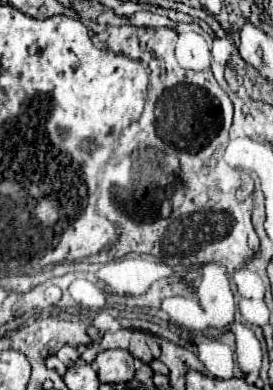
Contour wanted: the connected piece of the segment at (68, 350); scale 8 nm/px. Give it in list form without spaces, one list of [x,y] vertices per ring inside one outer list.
[[[62,346],[62,348],[56,352],[56,356],[60,358],[66,366],[74,364],[74,362],[80,358],[80,354],[76,352],[76,348],[72,348],[72,346]]]

